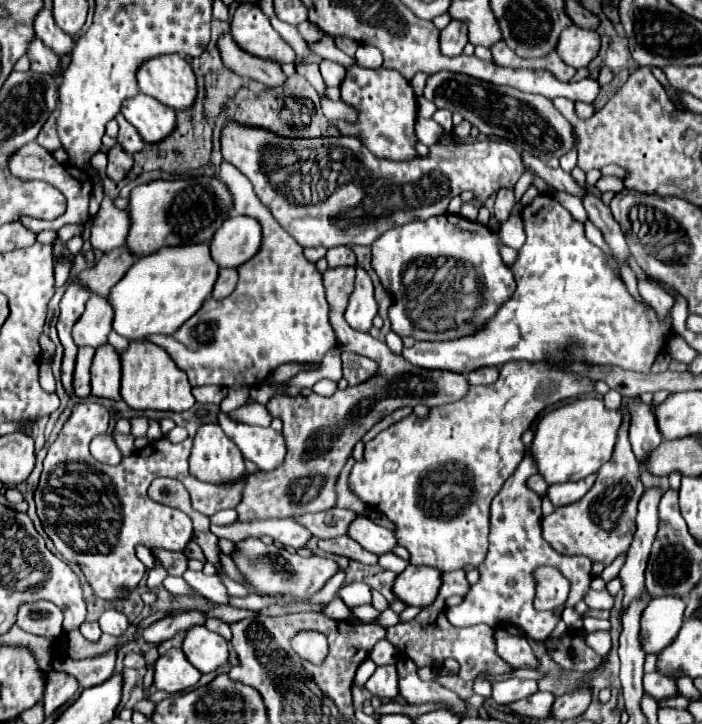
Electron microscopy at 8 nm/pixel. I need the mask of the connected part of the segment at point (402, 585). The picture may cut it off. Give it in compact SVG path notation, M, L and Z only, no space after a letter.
M409 564L393 582L393 594L407 606L429 606L437 598L441 586L441 572L429 566Z

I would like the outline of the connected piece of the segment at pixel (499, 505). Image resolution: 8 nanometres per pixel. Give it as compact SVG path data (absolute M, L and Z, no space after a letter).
M527 452L523 462L517 466L515 474L503 484L503 490L493 498L489 552L487 552L487 558L481 562L481 566L477 566L477 570L481 572L481 578L477 584L471 586L469 594L459 606L447 608L447 620L453 626L463 628L463 626L473 626L481 622L491 628L515 626L517 630L521 630L525 636L533 640L545 640L549 632L557 626L557 622L561 620L561 614L557 610L547 610L547 612L535 610L533 606L535 582L531 578L533 568L543 564L555 566L571 582L565 608L573 608L589 590L589 584L593 578L589 558L561 556L541 536L541 498L525 486L525 480L535 472L537 470Z

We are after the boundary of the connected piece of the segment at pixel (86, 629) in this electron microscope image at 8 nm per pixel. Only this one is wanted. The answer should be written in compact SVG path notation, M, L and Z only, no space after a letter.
M83 622L83 624L81 624L81 634L83 634L87 640L91 640L91 642L99 640L99 636L101 636L99 624L97 624L97 622Z

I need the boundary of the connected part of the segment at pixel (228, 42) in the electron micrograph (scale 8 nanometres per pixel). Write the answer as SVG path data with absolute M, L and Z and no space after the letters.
M229 34L221 38L219 50L221 50L221 58L225 66L231 68L235 74L239 74L245 80L255 80L265 86L279 86L287 78L279 64L267 62L267 60L261 60L257 56L243 52Z

